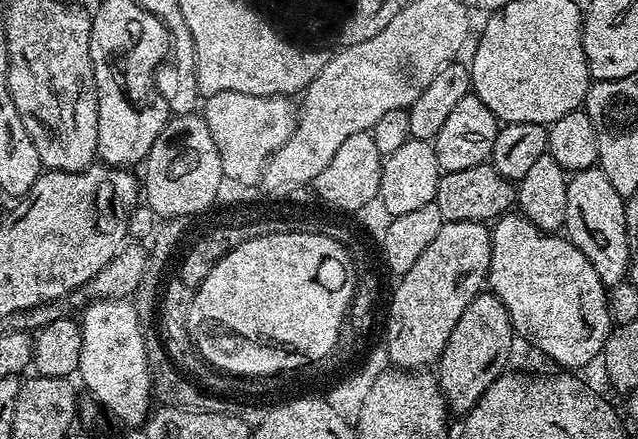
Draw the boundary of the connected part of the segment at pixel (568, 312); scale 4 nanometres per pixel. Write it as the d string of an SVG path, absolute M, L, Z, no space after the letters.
M506 214L492 225L491 231L491 262L489 263L489 275L487 277L488 291L494 292L499 298L499 302L503 302L503 306L507 310L507 314L513 323L514 333L520 339L533 344L539 350L543 350L543 354L549 356L550 361L558 369L561 370L581 370L584 364L589 364L593 359L602 355L605 339L608 338L611 331L611 321L609 319L609 298L607 295L607 285L599 278L599 274L595 274L595 266L591 266L591 262L587 262L587 258L583 258L583 254L575 247L569 239L564 235L554 234L551 232L543 232L534 226L526 216L522 214Z

